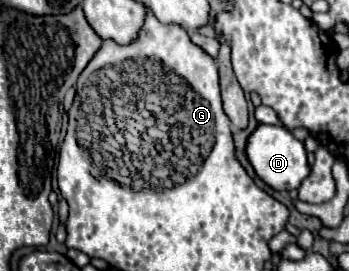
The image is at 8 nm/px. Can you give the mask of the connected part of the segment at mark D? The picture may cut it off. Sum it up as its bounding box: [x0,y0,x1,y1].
[246,124,310,192]

